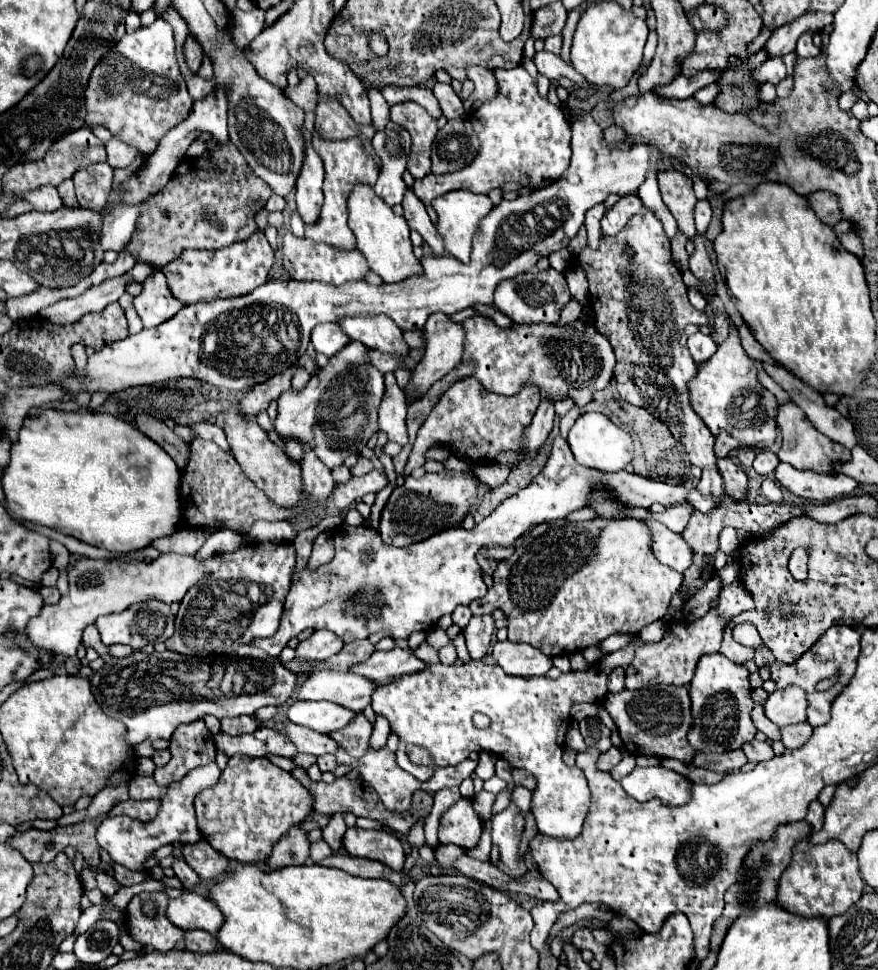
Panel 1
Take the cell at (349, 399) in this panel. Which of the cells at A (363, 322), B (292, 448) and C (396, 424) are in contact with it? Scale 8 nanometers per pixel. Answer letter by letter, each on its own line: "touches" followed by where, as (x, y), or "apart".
A: touches (362, 342)
B: touches (293, 439)
C: touches (380, 402)

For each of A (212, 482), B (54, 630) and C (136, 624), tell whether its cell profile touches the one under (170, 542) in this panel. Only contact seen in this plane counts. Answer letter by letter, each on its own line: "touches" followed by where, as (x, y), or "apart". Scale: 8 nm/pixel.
A: touches (193, 530)
B: touches (179, 553)
C: apart

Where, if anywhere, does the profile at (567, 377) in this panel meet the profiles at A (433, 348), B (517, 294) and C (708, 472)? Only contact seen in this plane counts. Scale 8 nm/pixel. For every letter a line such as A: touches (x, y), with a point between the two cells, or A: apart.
A: touches (462, 344)
B: touches (534, 321)
C: touches (609, 343)

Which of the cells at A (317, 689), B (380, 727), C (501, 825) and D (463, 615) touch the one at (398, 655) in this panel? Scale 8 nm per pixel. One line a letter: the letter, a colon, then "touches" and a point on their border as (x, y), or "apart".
A: touches (362, 676)
B: apart
C: apart
D: apart

